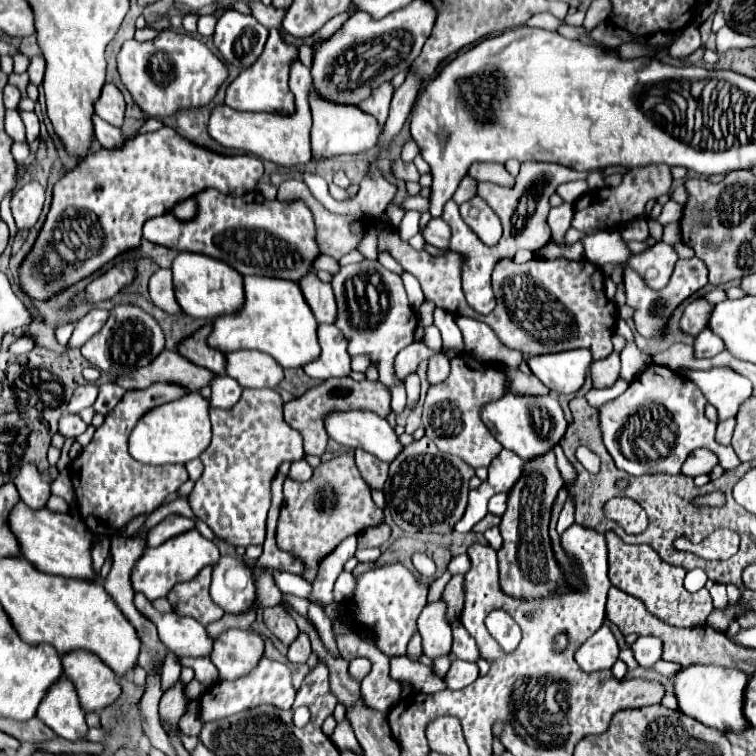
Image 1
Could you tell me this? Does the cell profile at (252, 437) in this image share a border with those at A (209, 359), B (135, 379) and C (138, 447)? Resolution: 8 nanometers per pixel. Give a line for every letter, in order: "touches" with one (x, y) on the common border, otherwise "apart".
A: apart
B: apart
C: touches (211, 431)

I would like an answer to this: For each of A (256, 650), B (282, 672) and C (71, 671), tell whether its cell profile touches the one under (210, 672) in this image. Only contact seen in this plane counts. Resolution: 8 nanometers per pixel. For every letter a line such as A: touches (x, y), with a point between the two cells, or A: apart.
A: touches (215, 667)
B: touches (213, 683)
C: apart

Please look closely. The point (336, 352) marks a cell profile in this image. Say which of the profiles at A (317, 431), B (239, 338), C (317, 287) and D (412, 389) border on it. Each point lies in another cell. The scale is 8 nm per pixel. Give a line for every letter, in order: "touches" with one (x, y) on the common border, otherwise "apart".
A: touches (334, 377)
B: touches (319, 348)
C: touches (326, 323)
D: apart

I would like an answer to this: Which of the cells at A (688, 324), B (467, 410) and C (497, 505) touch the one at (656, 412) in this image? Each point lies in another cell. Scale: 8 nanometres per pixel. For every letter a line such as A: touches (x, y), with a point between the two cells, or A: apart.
A: apart
B: apart
C: apart

